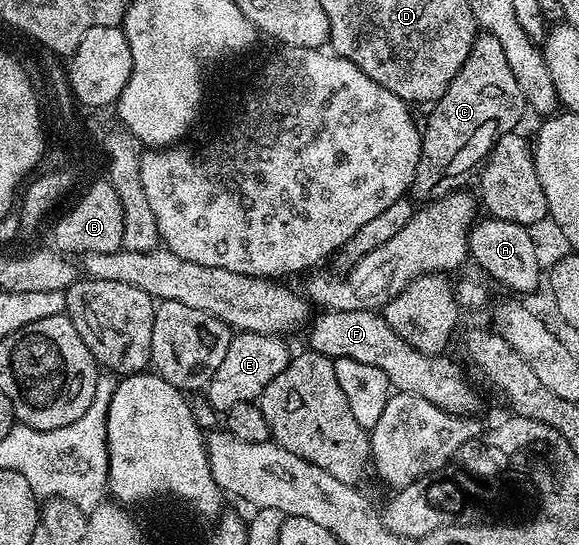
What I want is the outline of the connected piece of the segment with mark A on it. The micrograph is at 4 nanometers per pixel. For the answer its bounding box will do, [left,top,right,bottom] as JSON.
[468,218,542,294]

